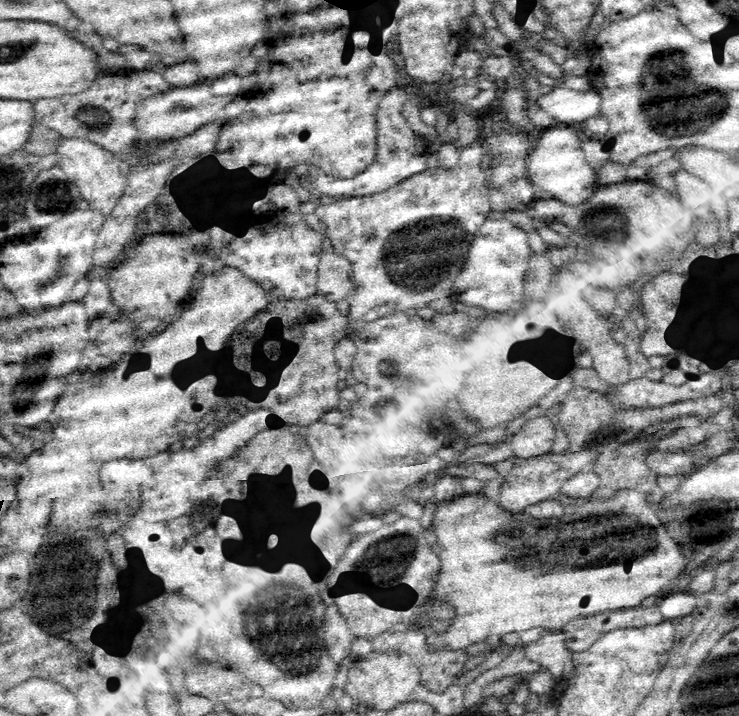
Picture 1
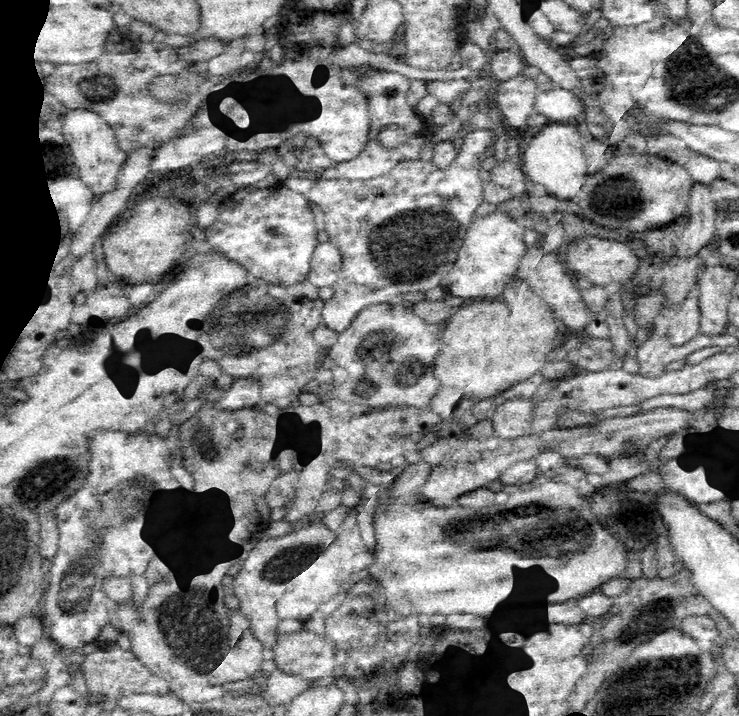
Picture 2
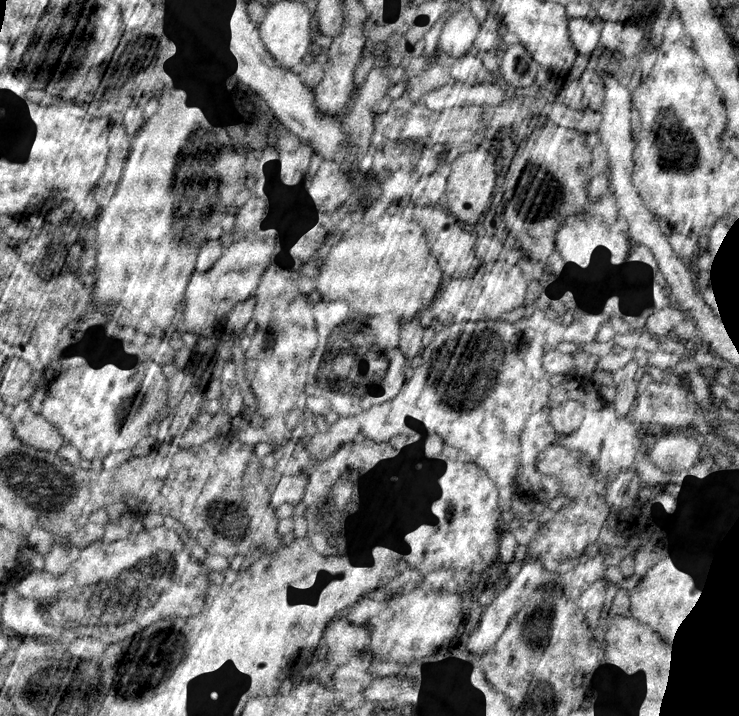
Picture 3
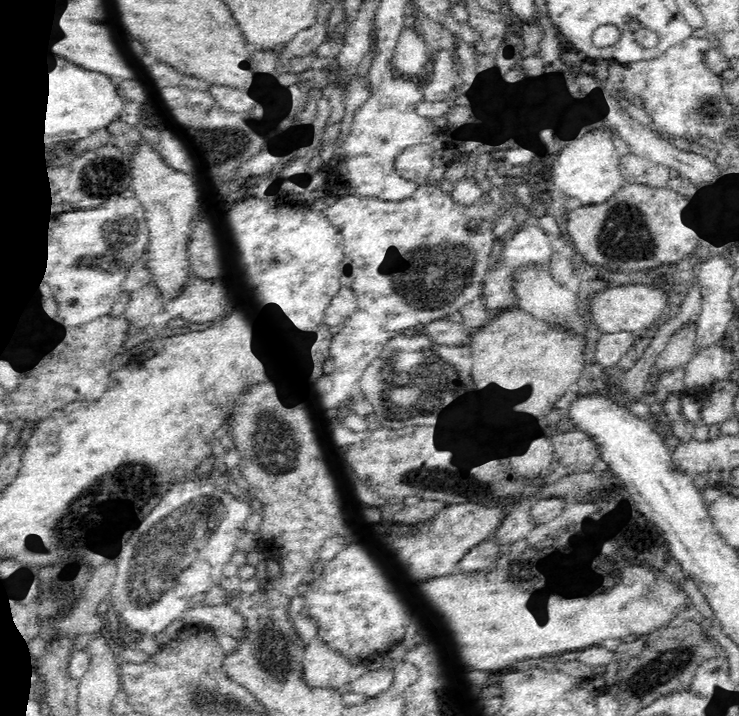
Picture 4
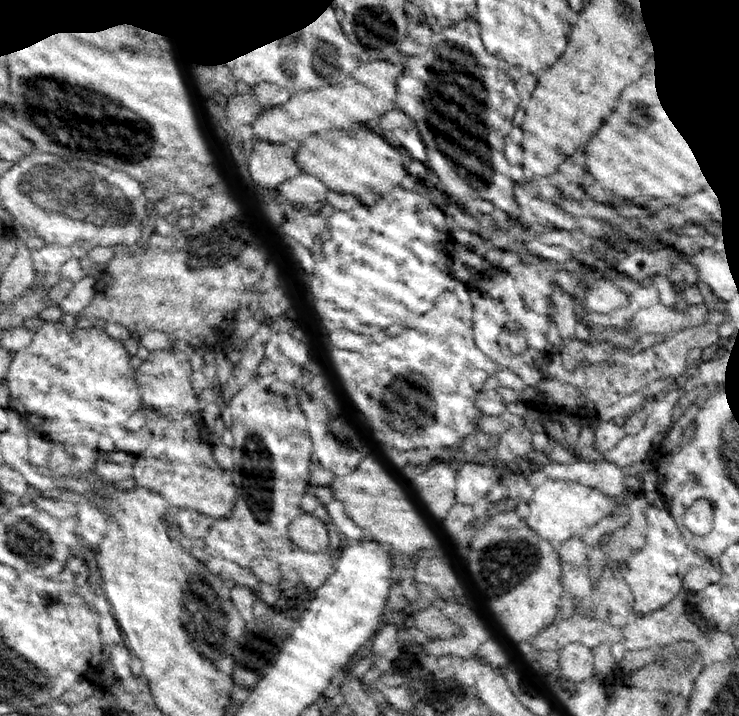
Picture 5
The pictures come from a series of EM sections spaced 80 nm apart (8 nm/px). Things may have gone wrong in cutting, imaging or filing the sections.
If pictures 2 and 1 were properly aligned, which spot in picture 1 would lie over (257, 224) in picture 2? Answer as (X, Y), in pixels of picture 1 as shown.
(264, 245)

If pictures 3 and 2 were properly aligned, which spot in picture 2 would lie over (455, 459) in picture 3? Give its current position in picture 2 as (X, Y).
(320, 235)

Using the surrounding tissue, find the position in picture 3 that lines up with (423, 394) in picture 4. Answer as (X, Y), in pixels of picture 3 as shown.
(348, 351)

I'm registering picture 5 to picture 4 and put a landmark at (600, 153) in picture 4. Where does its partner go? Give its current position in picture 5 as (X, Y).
(575, 516)

